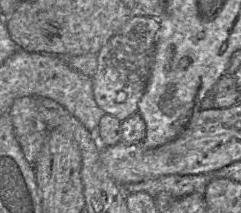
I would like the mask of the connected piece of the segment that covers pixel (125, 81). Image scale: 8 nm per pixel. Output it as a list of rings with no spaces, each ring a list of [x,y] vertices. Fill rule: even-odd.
[[[133,16],[99,50],[97,70],[92,78],[92,89],[97,105],[105,112],[105,114],[114,116],[122,122],[137,113],[138,102],[146,90],[149,79],[159,29],[159,19],[145,16]]]

